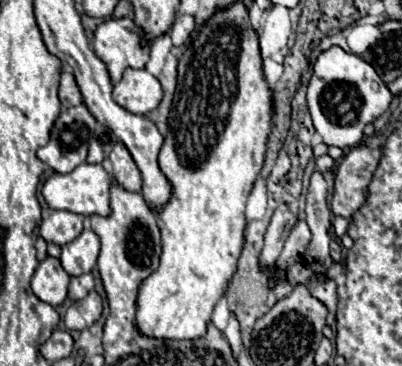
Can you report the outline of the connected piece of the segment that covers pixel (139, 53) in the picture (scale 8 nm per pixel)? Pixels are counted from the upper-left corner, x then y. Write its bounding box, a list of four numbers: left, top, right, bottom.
[94,18,150,84]

